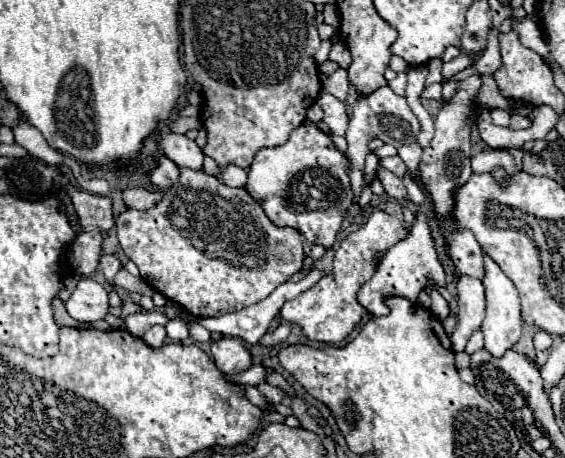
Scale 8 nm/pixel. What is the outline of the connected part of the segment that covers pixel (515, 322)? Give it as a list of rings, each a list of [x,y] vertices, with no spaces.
[[[484,254],[484,278],[482,284],[486,288],[486,318],[482,322],[482,332],[486,340],[486,350],[492,356],[502,356],[508,348],[512,348],[522,332],[522,318],[520,318],[520,296],[512,280],[500,270],[500,266]]]

